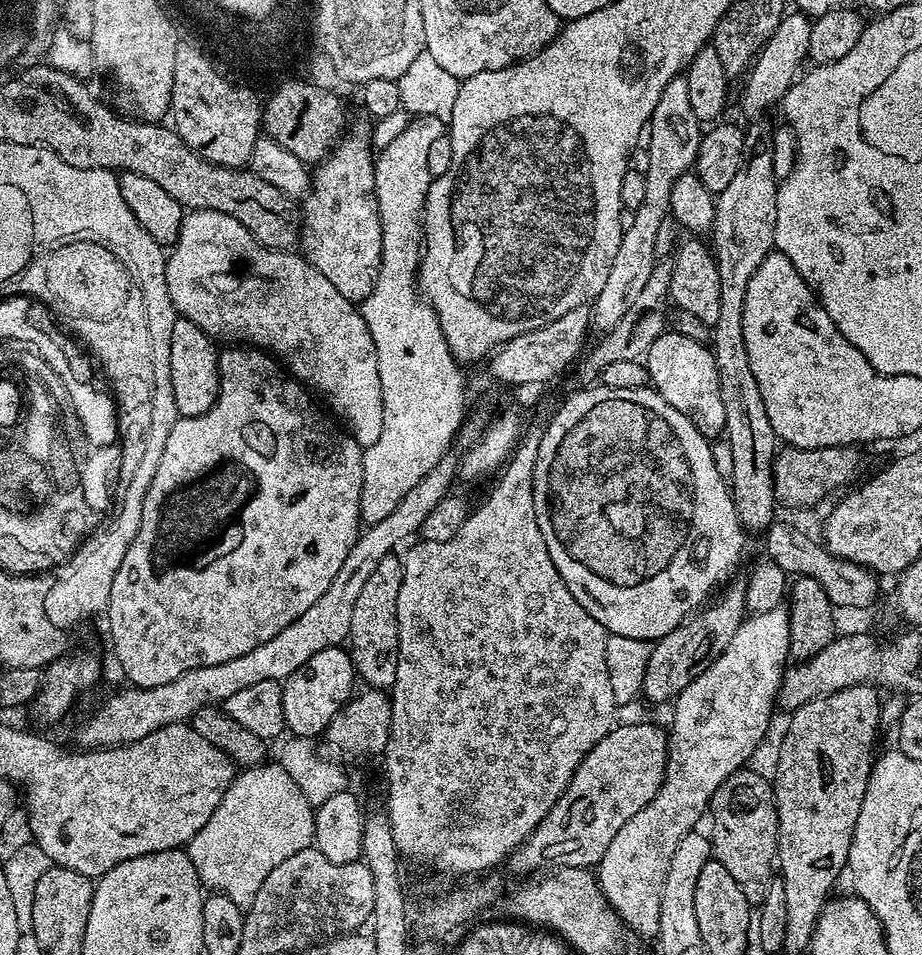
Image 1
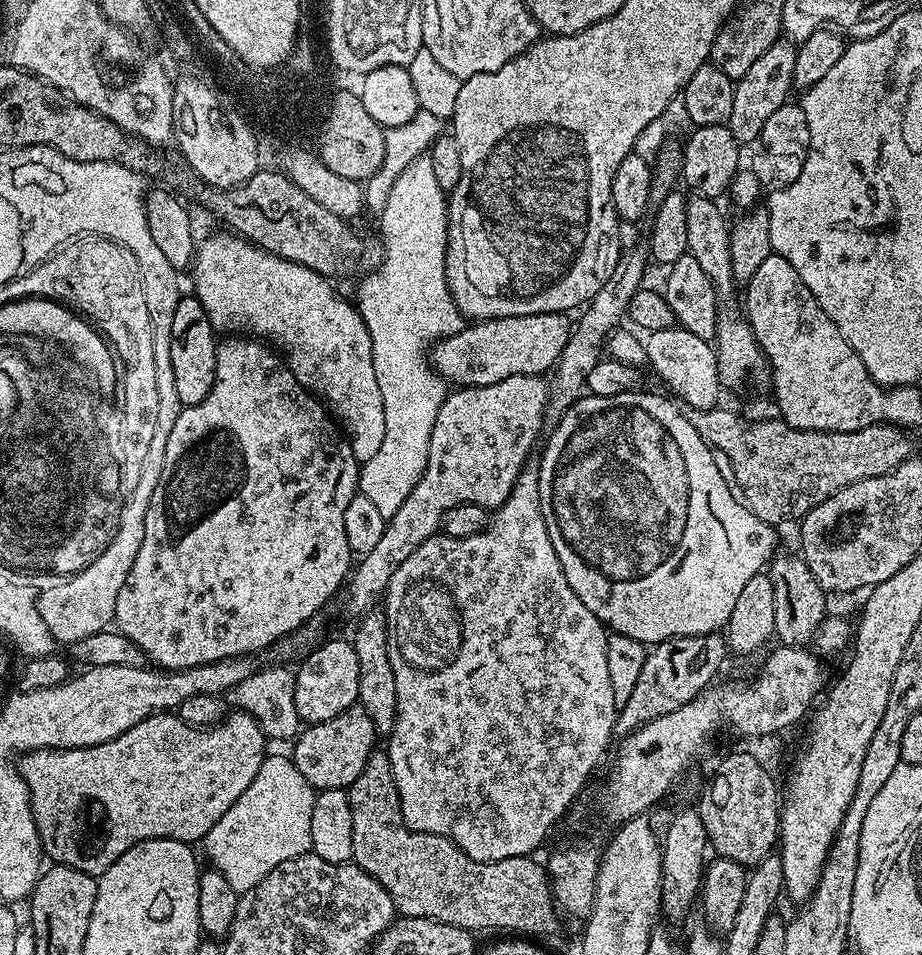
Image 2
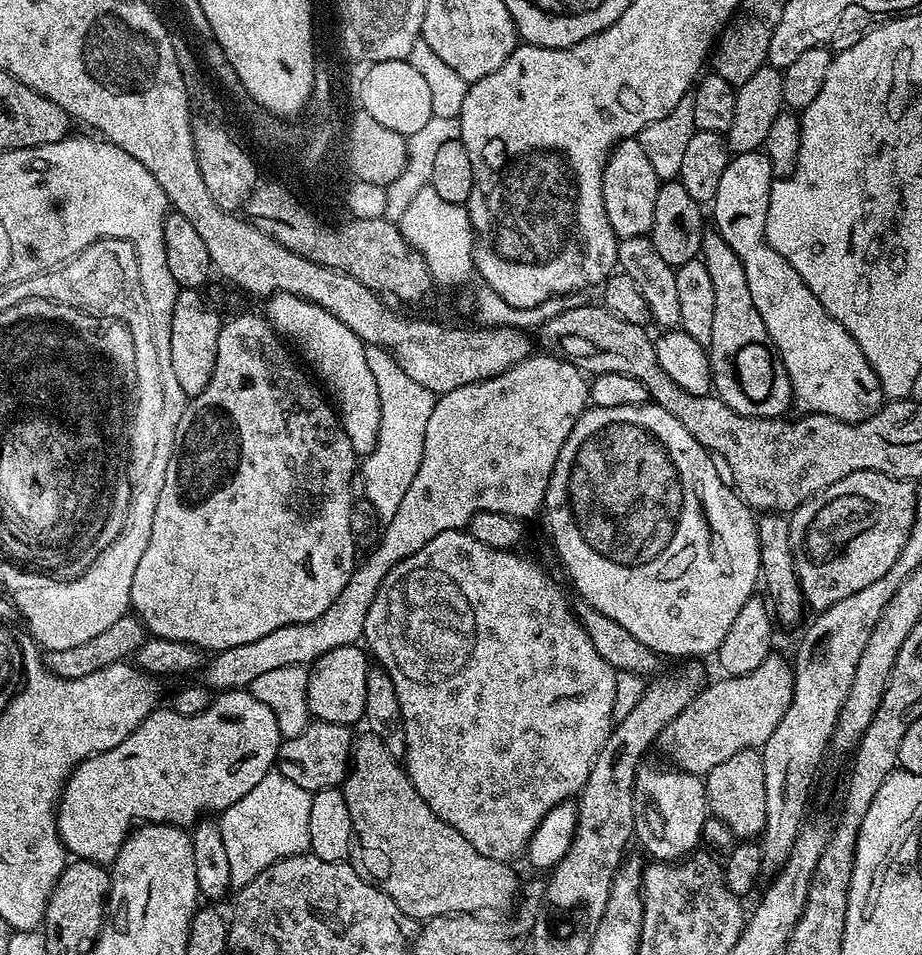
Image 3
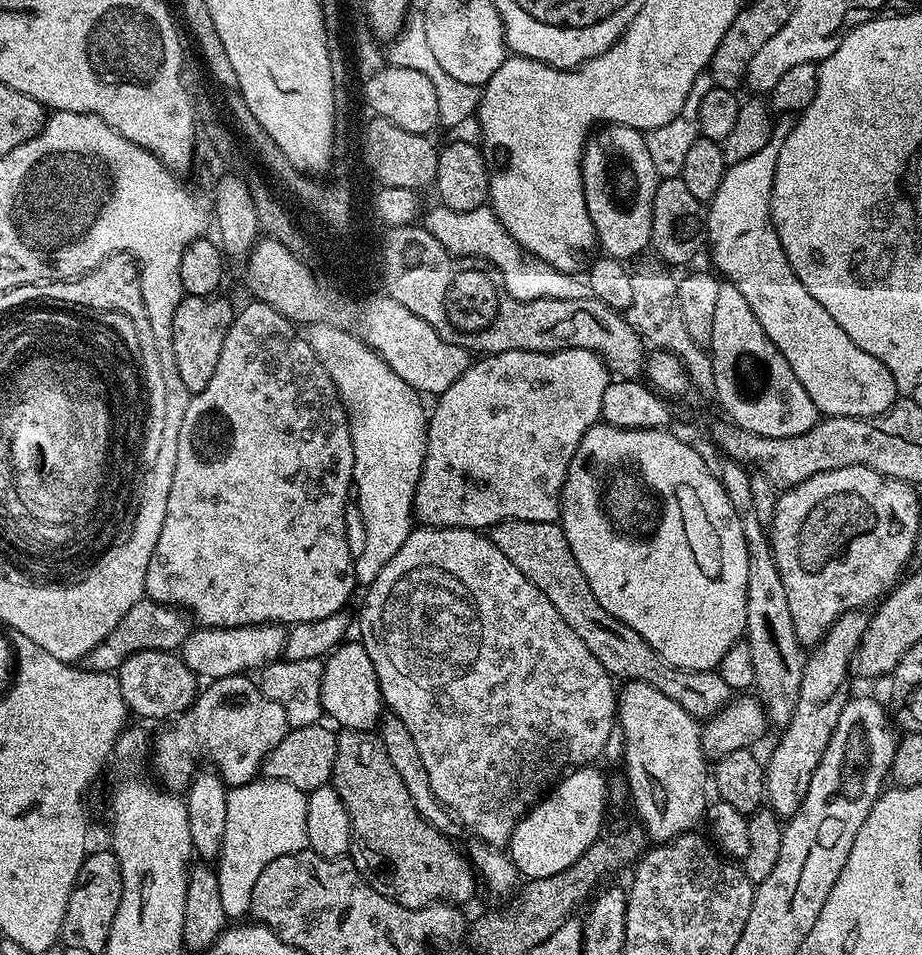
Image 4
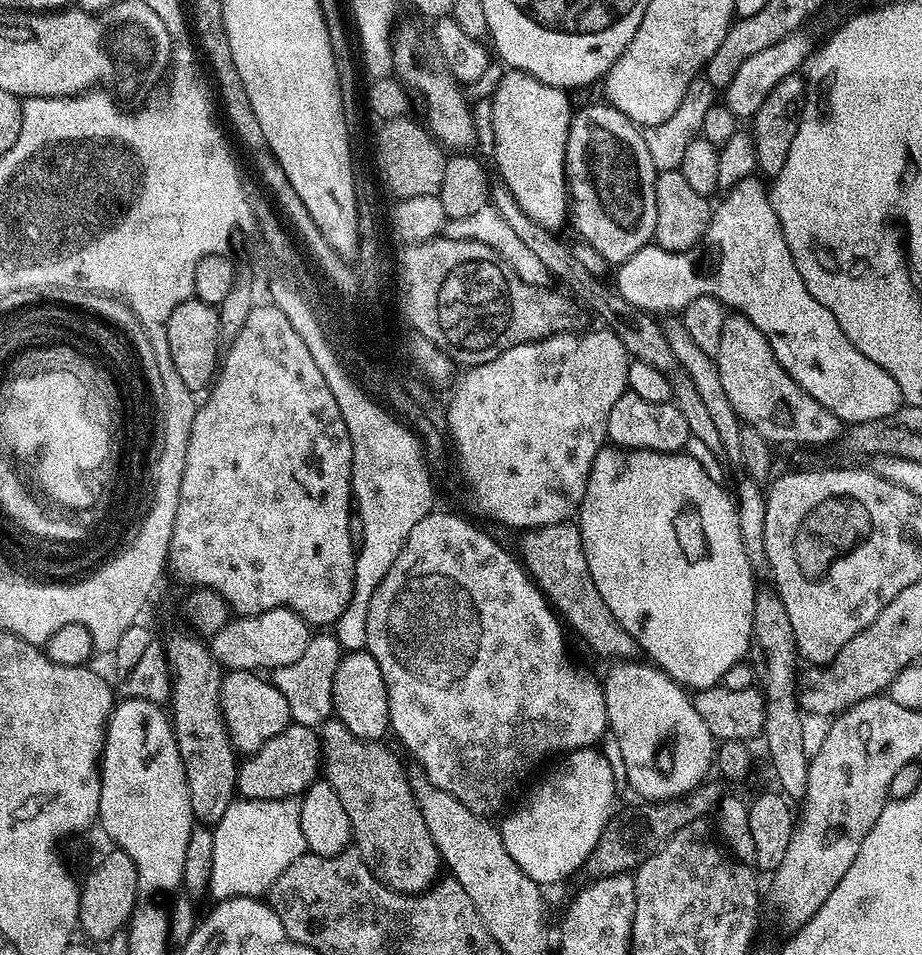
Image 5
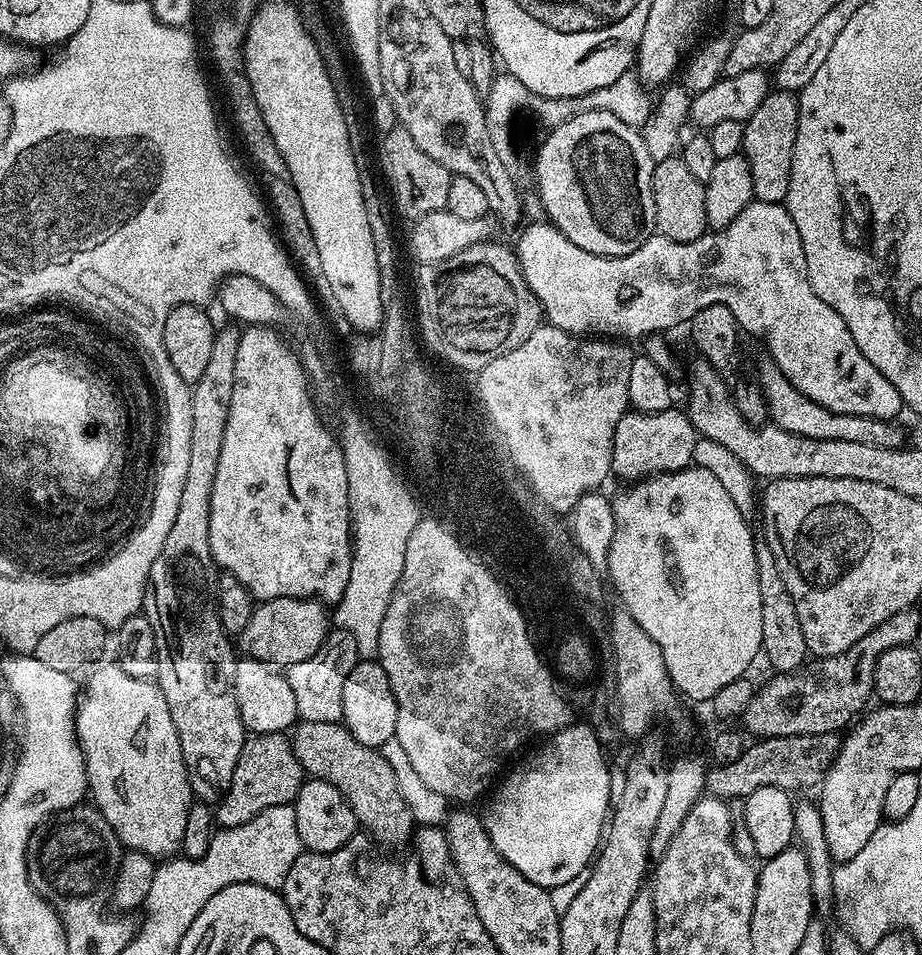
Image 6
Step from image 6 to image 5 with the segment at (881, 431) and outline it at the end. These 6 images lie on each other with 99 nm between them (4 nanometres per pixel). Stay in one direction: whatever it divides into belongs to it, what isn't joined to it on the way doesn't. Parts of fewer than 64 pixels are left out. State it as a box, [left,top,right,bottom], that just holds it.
[715,314,846,446]

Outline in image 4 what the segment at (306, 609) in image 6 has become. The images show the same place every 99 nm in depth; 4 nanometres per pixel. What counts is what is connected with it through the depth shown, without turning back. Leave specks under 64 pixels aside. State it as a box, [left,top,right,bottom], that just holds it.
[178,624,285,682]

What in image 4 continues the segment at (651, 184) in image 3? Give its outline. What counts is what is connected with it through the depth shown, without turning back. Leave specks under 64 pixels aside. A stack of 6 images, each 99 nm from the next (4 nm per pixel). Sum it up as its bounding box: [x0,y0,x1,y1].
[580,124,660,262]

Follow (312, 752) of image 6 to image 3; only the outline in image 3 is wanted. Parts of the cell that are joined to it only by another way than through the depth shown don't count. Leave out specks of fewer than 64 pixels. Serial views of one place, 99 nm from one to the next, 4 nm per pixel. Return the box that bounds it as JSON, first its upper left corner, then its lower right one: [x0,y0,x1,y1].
[342,730,522,922]

